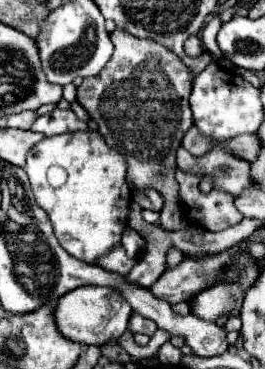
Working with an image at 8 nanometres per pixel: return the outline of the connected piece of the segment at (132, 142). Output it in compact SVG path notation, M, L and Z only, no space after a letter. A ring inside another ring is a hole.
M115 29L111 33L111 41L115 45L115 53L111 61L105 65L105 69L97 77L87 77L77 87L77 101L87 109L89 117L99 125L99 133L105 137L109 147L115 147L119 153L127 157L127 181L135 191L153 187L157 189L163 199L165 207L161 211L161 225L169 231L177 231L185 225L185 215L179 209L177 201L177 181L175 181L175 151L181 145L181 139L185 131L193 125L191 109L189 109L189 93L193 87L195 75L187 71L187 65L171 51L167 51L163 45L133 37L127 31Z

